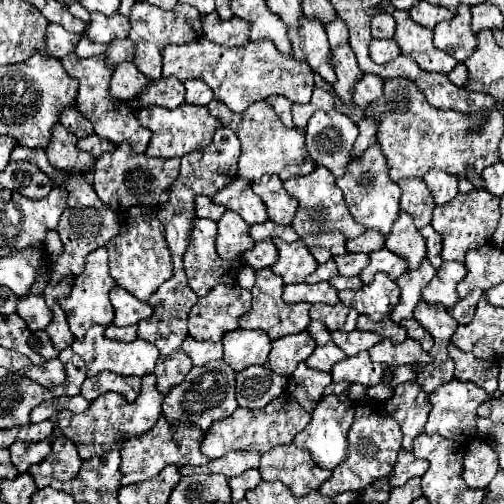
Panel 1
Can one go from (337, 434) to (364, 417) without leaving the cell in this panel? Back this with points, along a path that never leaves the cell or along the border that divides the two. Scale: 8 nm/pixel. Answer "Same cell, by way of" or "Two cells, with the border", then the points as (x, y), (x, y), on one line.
Two cells, with the border (332, 471), (347, 458), (347, 434), (353, 425), (356, 412), (355, 404)

